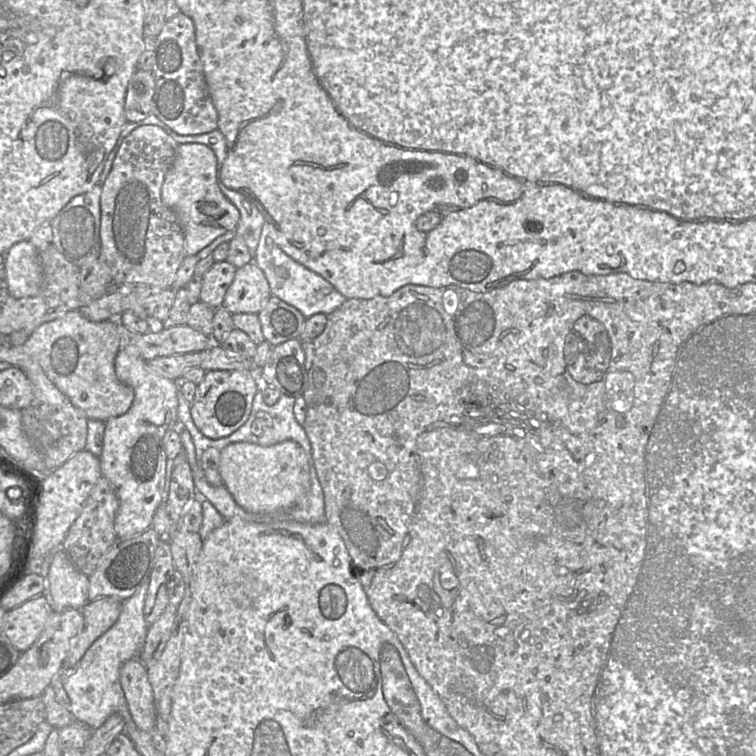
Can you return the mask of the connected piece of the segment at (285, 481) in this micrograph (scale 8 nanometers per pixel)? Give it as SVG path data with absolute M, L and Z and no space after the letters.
M287 440L263 447L248 442L231 443L220 451L219 474L235 502L252 514L280 514L306 498L309 466L303 449Z

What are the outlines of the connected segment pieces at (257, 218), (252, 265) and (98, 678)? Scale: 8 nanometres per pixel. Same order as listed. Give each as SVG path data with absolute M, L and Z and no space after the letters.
M220 181L219 186L221 192L239 210L240 218L234 232L237 237L241 237L244 240L249 252L254 256L260 241L265 218L257 207L241 193L224 186Z
M251 261L236 270L222 306L232 315L258 314L270 297L270 287L264 272L254 261Z
M143 584L131 597L122 602L122 610L115 624L101 635L86 651L80 662L65 674L63 688L70 699L69 711L74 718L95 730L102 726L114 713L121 714L126 726L124 733L129 737L136 725L132 722L123 689L120 683L122 665L132 658L139 658L148 625L144 617L144 605L148 585Z

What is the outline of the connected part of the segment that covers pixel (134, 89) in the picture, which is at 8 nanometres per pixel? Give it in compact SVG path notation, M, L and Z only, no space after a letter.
M136 69L127 86L124 111L127 121L137 122L152 113L155 78L152 71Z

